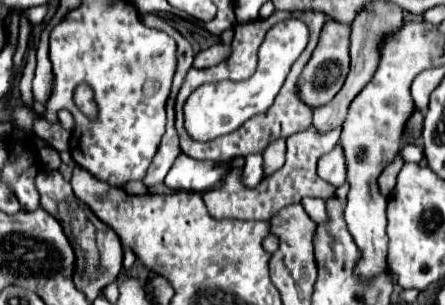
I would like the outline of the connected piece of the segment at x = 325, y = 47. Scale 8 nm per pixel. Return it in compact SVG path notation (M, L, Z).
M326 21L320 33L320 41L310 57L310 61L306 63L306 67L302 69L300 77L298 77L298 97L302 103L306 103L310 109L322 107L326 105L344 85L344 79L348 75L348 67L350 67L350 55L348 55L348 37L350 37L350 27L336 23L336 21Z

